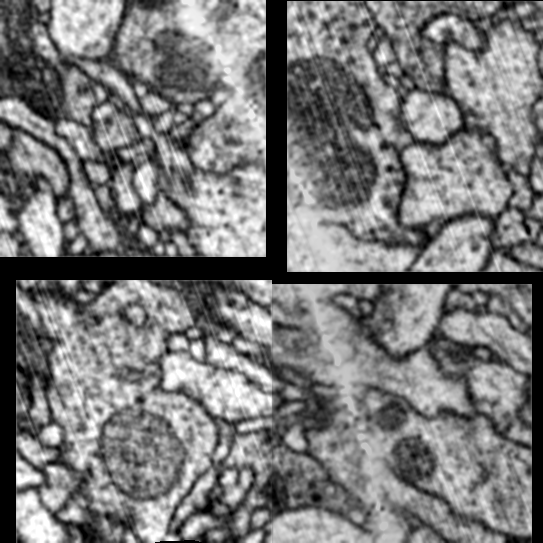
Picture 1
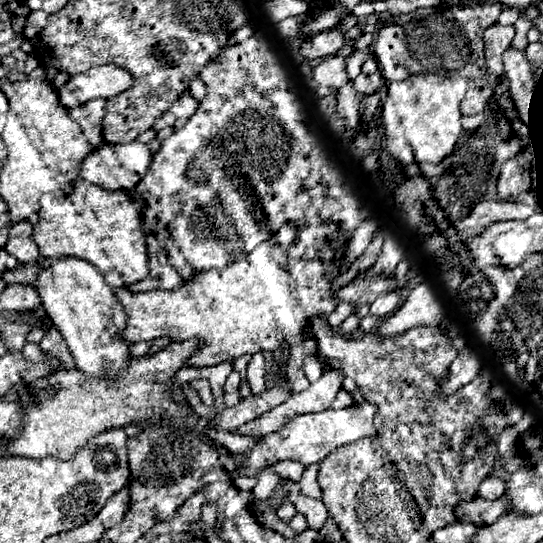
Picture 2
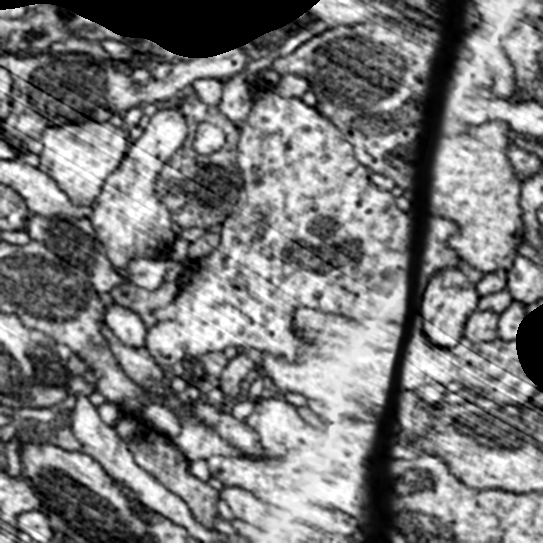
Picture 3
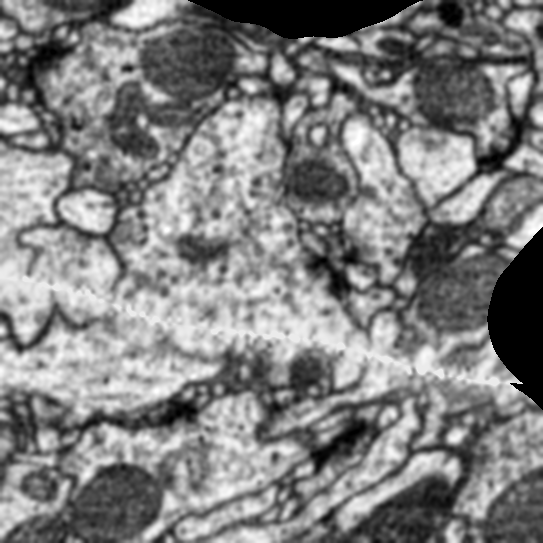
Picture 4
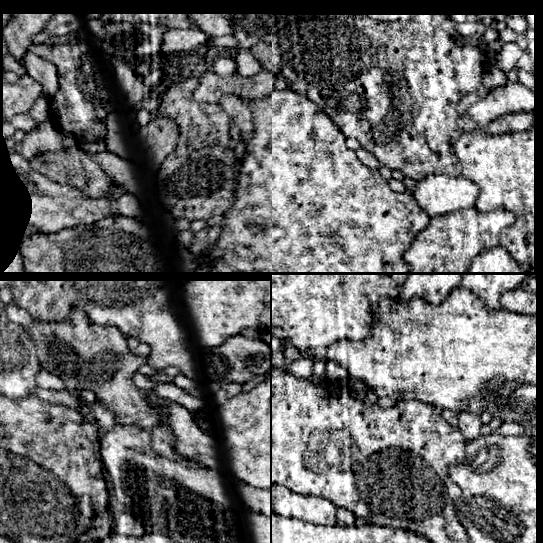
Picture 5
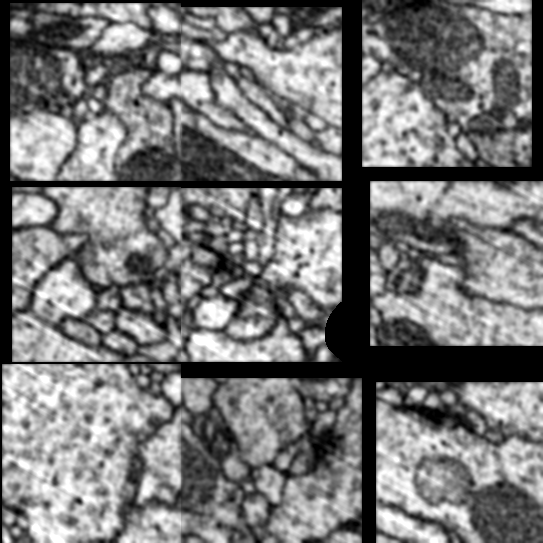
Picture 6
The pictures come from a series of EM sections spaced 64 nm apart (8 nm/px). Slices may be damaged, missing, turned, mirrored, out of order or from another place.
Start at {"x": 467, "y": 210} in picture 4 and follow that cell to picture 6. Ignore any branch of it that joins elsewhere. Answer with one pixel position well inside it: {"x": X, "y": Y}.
{"x": 197, "y": 392}

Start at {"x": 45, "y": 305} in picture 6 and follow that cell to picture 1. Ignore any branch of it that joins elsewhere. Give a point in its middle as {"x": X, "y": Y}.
{"x": 413, "y": 304}

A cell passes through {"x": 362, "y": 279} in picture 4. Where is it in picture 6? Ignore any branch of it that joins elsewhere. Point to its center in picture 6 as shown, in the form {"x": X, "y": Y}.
{"x": 283, "y": 463}

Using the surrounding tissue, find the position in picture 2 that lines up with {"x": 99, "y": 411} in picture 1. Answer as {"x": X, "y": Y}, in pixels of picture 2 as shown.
{"x": 443, "y": 462}

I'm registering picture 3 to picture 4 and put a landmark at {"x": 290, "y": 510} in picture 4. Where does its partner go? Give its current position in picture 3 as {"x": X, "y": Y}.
{"x": 213, "y": 516}

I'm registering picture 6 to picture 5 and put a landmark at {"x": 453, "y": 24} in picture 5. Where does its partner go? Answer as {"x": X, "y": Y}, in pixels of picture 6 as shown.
{"x": 193, "y": 221}

